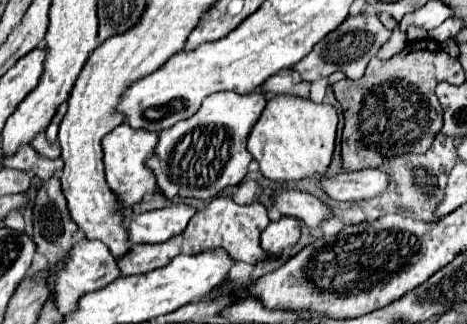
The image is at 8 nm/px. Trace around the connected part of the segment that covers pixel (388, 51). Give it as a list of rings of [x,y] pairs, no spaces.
[[[393,29],[393,31],[391,31],[389,41],[379,49],[377,57],[379,57],[379,59],[389,59],[389,57],[393,57],[393,55],[397,55],[397,53],[405,47],[405,43],[407,43],[405,33],[403,33],[403,31],[399,31],[399,29]]]

